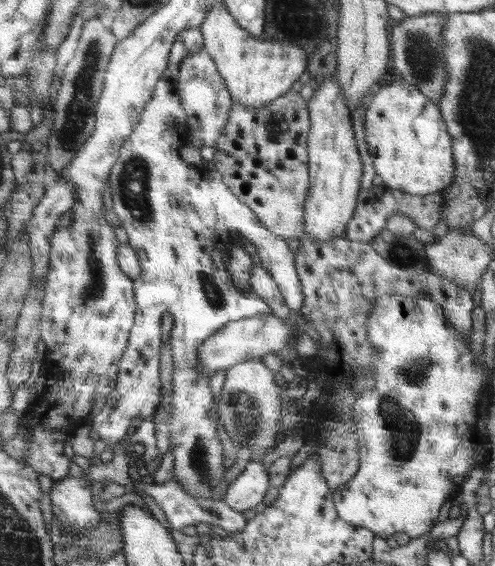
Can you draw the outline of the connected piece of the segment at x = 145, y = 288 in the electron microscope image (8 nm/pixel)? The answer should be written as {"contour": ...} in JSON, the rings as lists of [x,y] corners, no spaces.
{"contour":[[[199,27],[186,29],[186,33],[182,33],[182,37],[178,37],[178,41],[174,41],[173,45],[174,53],[169,53],[170,69],[165,69],[166,77],[162,77],[162,81],[157,81],[158,93],[154,93],[154,101],[148,101],[145,105],[145,111],[141,113],[141,119],[139,120],[137,127],[133,129],[133,133],[125,141],[121,148],[120,155],[118,156],[117,163],[113,165],[113,169],[110,172],[110,195],[112,196],[113,211],[122,222],[122,229],[126,229],[126,233],[128,234],[127,245],[137,251],[137,256],[140,258],[142,273],[136,281],[133,281],[133,287],[136,289],[134,294],[137,305],[136,320],[129,333],[129,343],[127,344],[125,353],[121,357],[120,372],[117,374],[117,388],[110,393],[109,399],[105,403],[105,407],[98,412],[96,417],[94,417],[92,429],[98,432],[100,439],[104,441],[106,445],[110,445],[110,443],[119,443],[128,437],[128,429],[130,429],[132,419],[136,419],[137,416],[139,416],[144,420],[146,417],[150,417],[150,415],[155,413],[155,407],[157,407],[159,397],[161,397],[161,377],[159,376],[160,335],[158,331],[162,326],[162,322],[164,321],[164,318],[166,318],[166,315],[170,316],[172,318],[172,331],[169,342],[171,343],[173,357],[170,383],[172,383],[173,390],[173,400],[171,403],[173,408],[171,409],[171,418],[169,421],[169,447],[174,456],[174,466],[172,471],[174,474],[170,474],[170,481],[178,482],[187,491],[187,494],[190,494],[191,496],[220,501],[223,500],[226,490],[231,483],[226,483],[226,481],[224,481],[224,473],[226,473],[228,469],[224,469],[224,465],[222,465],[222,459],[224,459],[224,457],[222,457],[222,447],[220,447],[220,441],[218,441],[218,437],[216,437],[216,419],[218,419],[218,415],[212,411],[212,407],[214,407],[214,405],[212,405],[212,392],[210,391],[210,387],[208,387],[208,379],[206,379],[206,377],[210,376],[206,376],[206,374],[202,372],[202,366],[199,365],[199,361],[197,361],[197,357],[199,356],[197,353],[200,352],[200,347],[203,344],[203,341],[216,335],[226,324],[230,324],[233,321],[238,321],[243,318],[271,313],[270,307],[262,301],[262,298],[256,295],[257,293],[247,295],[246,291],[243,292],[242,290],[239,290],[233,285],[228,271],[224,270],[224,260],[226,256],[229,255],[230,249],[234,246],[235,239],[242,238],[244,242],[251,242],[256,246],[258,257],[260,257],[260,263],[262,264],[261,267],[274,279],[274,282],[278,285],[282,298],[286,301],[286,306],[288,306],[291,311],[299,311],[301,309],[304,294],[296,270],[294,254],[290,251],[285,239],[270,232],[269,229],[266,229],[266,226],[257,218],[257,215],[245,203],[240,203],[240,200],[225,186],[224,178],[220,175],[220,172],[216,169],[214,171],[190,171],[190,167],[180,159],[180,147],[184,145],[184,139],[186,139],[186,131],[188,131],[188,127],[190,127],[191,135],[199,137],[203,145],[214,147],[217,137],[220,137],[222,128],[226,125],[229,109],[233,106],[233,99],[231,98],[231,93],[228,91],[222,76],[218,73],[214,60],[210,57],[210,54],[203,49],[204,39]]]}

